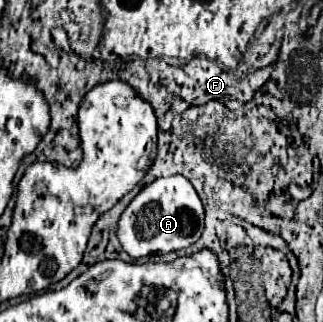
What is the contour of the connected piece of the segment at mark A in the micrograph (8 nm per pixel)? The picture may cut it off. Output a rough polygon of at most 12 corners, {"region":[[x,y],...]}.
{"region":[[183,175],[139,191],[117,223],[133,257],[171,253],[203,233],[205,209]]}

